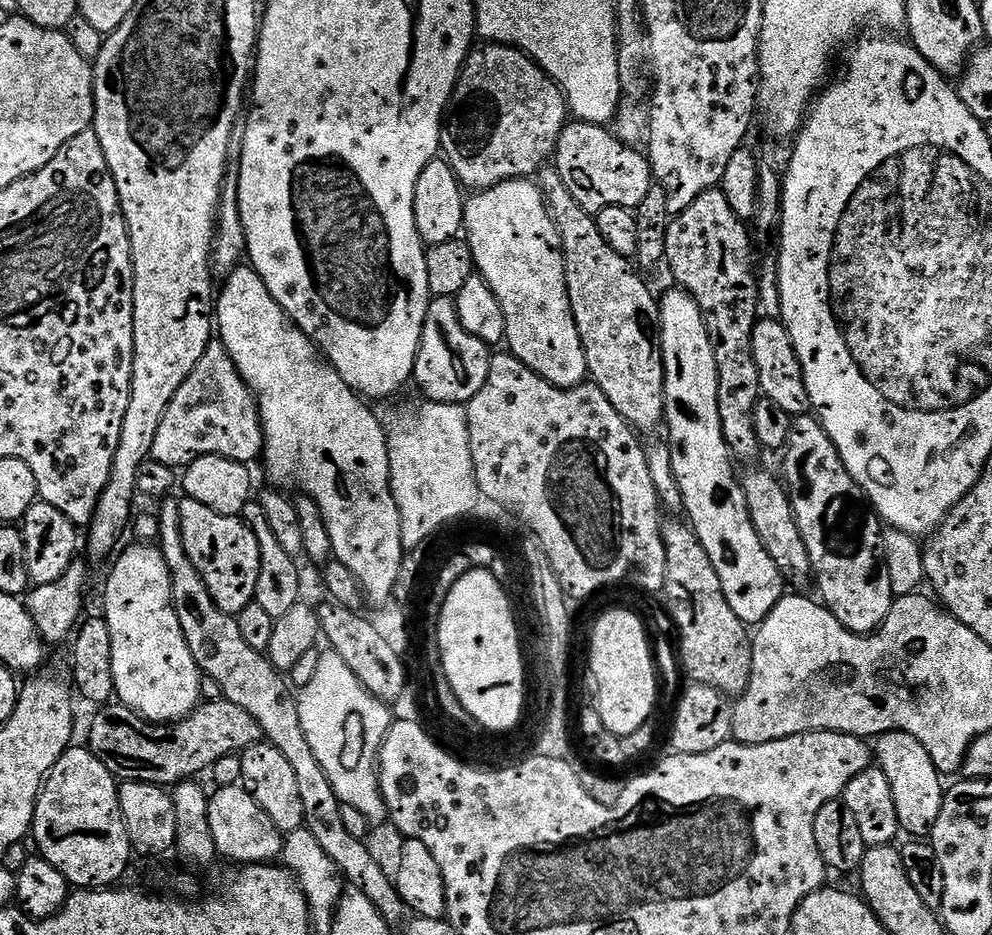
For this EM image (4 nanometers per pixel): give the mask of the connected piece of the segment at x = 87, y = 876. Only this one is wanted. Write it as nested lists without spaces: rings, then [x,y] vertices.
[[[69,746],[48,773],[36,813],[31,839],[36,839],[39,855],[60,871],[76,890],[108,890],[134,860],[132,843],[120,809],[117,777],[87,747]]]

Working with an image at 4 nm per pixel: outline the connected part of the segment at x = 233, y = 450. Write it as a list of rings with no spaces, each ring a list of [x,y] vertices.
[[[210,346],[204,352],[198,366],[178,386],[162,422],[158,434],[154,434],[154,446],[151,459],[157,460],[167,468],[182,470],[193,464],[199,457],[225,456],[240,464],[251,465],[252,460],[259,461],[264,450],[264,429],[260,426],[260,413],[255,397],[244,385],[231,359],[221,349]]]

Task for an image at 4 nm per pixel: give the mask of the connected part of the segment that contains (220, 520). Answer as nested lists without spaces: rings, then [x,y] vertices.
[[[185,499],[184,514],[179,517],[184,552],[200,579],[208,587],[210,598],[228,616],[239,617],[240,611],[256,599],[260,573],[258,538],[240,516],[223,516],[197,500]]]

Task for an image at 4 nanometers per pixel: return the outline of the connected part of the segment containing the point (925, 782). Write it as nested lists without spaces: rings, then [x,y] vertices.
[[[890,732],[879,737],[874,744],[874,756],[880,759],[879,771],[886,774],[887,781],[890,782],[891,794],[894,796],[895,809],[898,811],[898,818],[901,829],[907,834],[910,833],[917,839],[925,839],[931,828],[939,820],[941,801],[918,800],[924,792],[924,788],[932,788],[938,779],[937,773],[932,767],[930,754],[926,754],[926,746],[918,742],[908,732]]]

